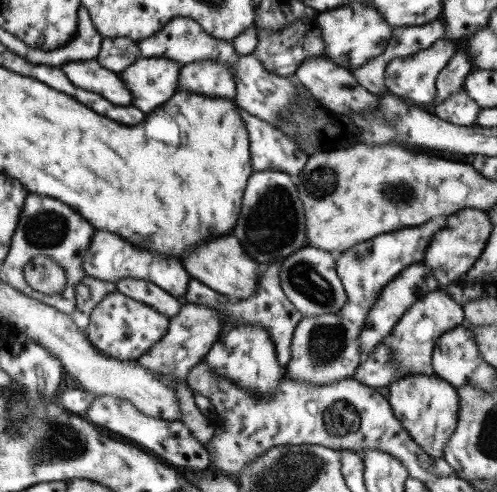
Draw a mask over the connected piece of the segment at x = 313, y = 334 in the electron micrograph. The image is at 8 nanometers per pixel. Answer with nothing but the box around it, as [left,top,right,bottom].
[283,217,446,384]

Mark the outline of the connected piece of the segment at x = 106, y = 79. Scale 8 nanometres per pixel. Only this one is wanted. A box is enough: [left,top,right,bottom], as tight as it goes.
[62,60,132,106]

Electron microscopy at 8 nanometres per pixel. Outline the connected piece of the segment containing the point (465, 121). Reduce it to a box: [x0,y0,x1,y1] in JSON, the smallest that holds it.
[434,88,481,127]

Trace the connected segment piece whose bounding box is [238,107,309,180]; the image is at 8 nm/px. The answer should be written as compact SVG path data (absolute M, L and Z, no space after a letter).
M240 107L238 113L248 129L250 162L253 170L280 170L296 180L300 170L306 166L308 153L280 128L248 114Z

